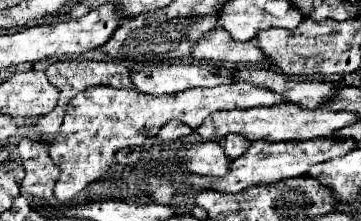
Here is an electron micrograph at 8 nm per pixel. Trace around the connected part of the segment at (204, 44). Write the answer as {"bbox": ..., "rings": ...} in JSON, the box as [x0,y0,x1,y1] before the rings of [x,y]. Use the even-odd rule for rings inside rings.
{"bbox":[191,29,267,65],"rings":[[[215,29],[211,35],[203,37],[191,53],[193,59],[201,61],[227,61],[227,63],[245,63],[255,65],[267,59],[267,55],[257,49],[253,41],[239,43],[225,29]]]}

